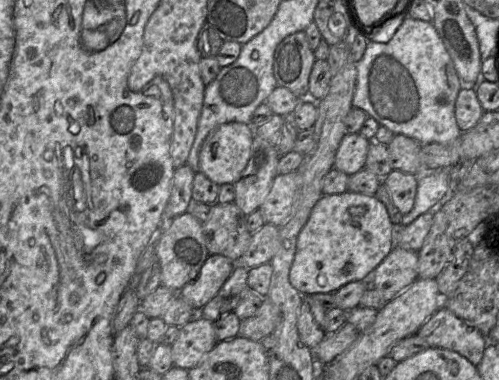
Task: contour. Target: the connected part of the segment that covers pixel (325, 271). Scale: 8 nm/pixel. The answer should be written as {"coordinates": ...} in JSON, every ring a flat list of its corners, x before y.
{"coordinates":[[347,190,341,194,322,195,299,233,289,280,303,296,333,293,352,281,367,280,393,249,393,224,385,205,375,196]]}

